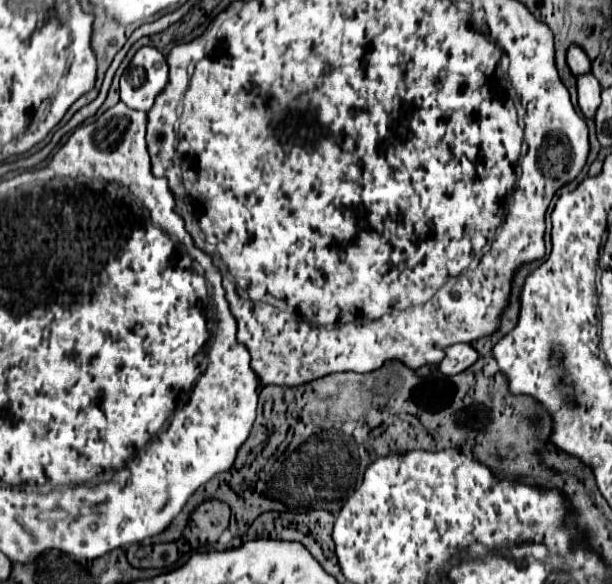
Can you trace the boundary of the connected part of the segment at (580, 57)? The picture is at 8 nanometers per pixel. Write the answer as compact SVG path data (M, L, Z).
M569 47L567 49L567 63L569 63L573 75L591 71L591 61L587 59L587 53L581 47Z

